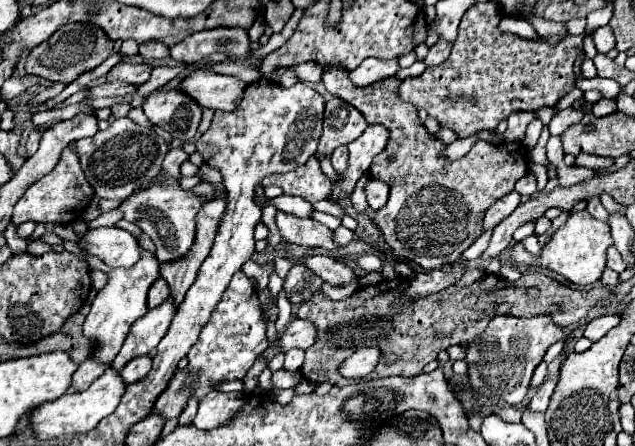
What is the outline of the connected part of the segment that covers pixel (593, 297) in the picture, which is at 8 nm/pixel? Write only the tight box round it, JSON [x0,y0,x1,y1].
[295,271,613,387]

